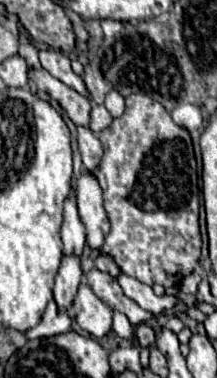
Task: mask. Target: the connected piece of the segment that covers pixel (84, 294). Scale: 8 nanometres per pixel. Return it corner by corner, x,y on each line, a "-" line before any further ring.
80,284
72,304
72,314
80,328
90,336
106,336
112,328
112,310
86,286

